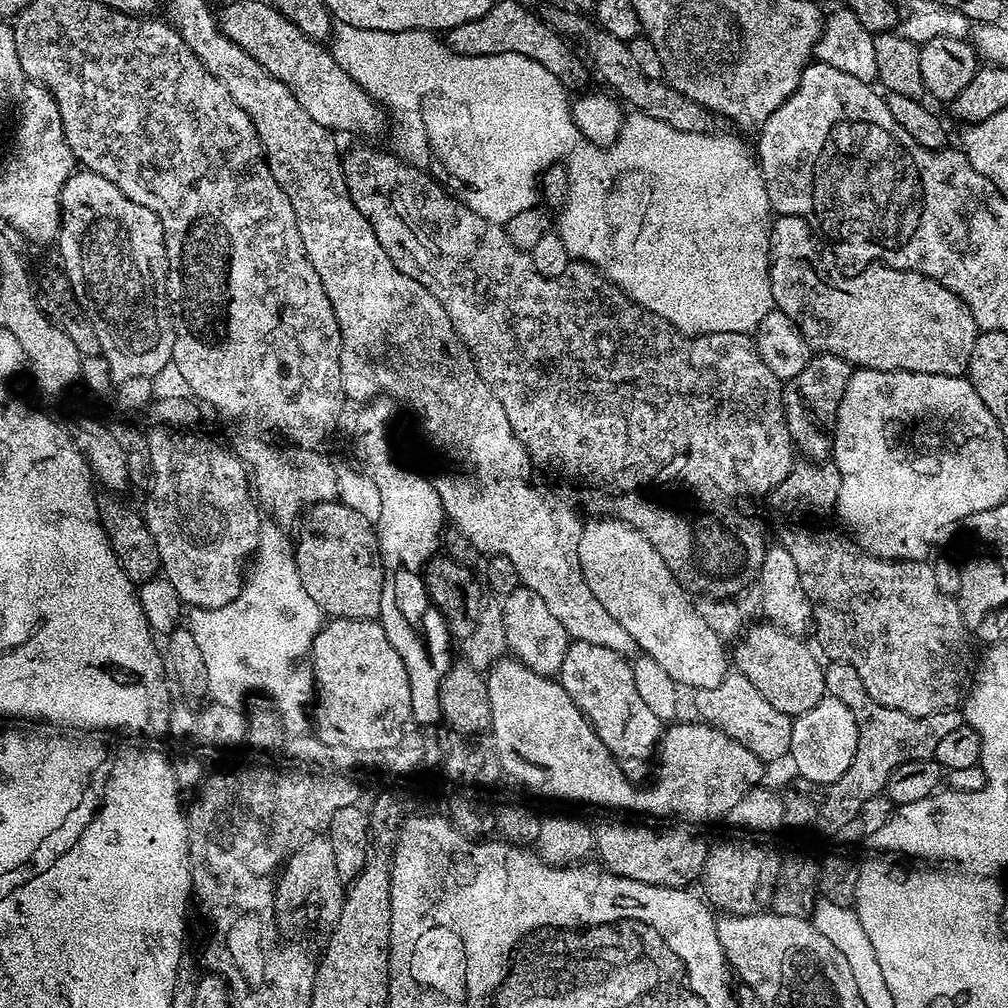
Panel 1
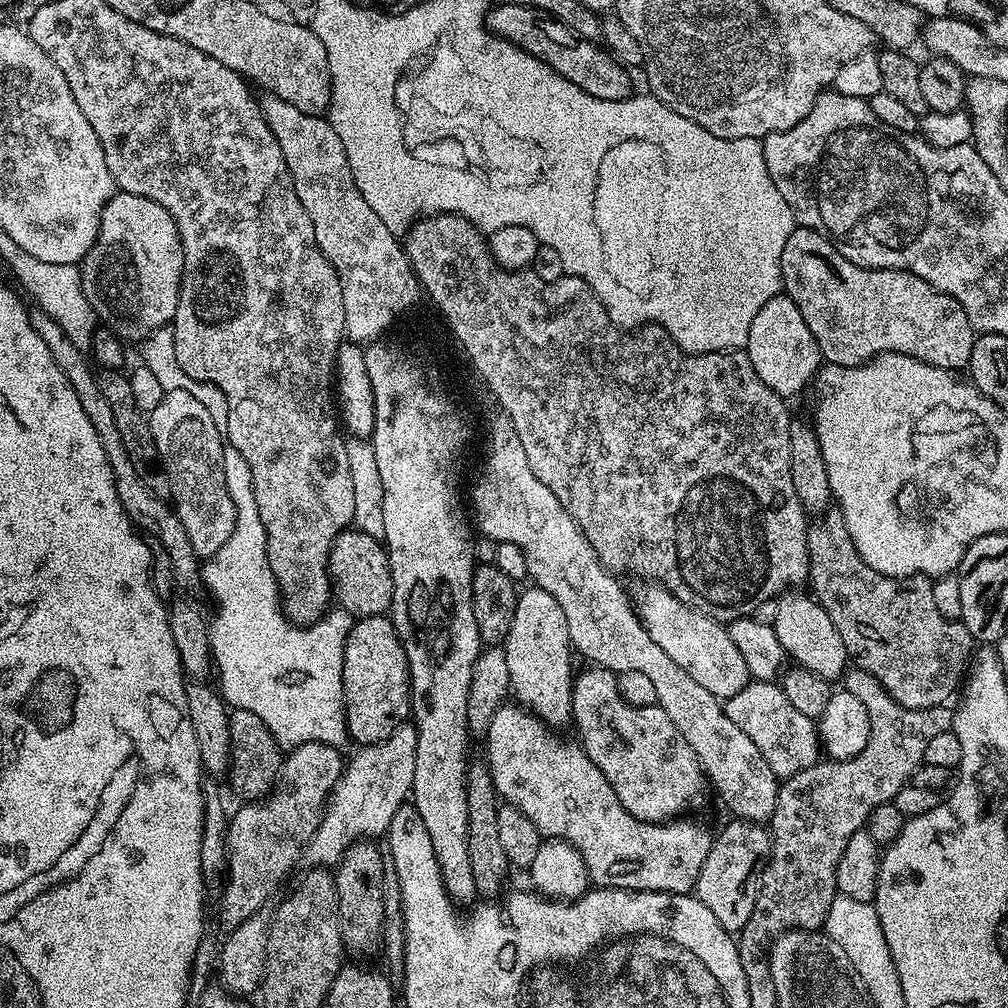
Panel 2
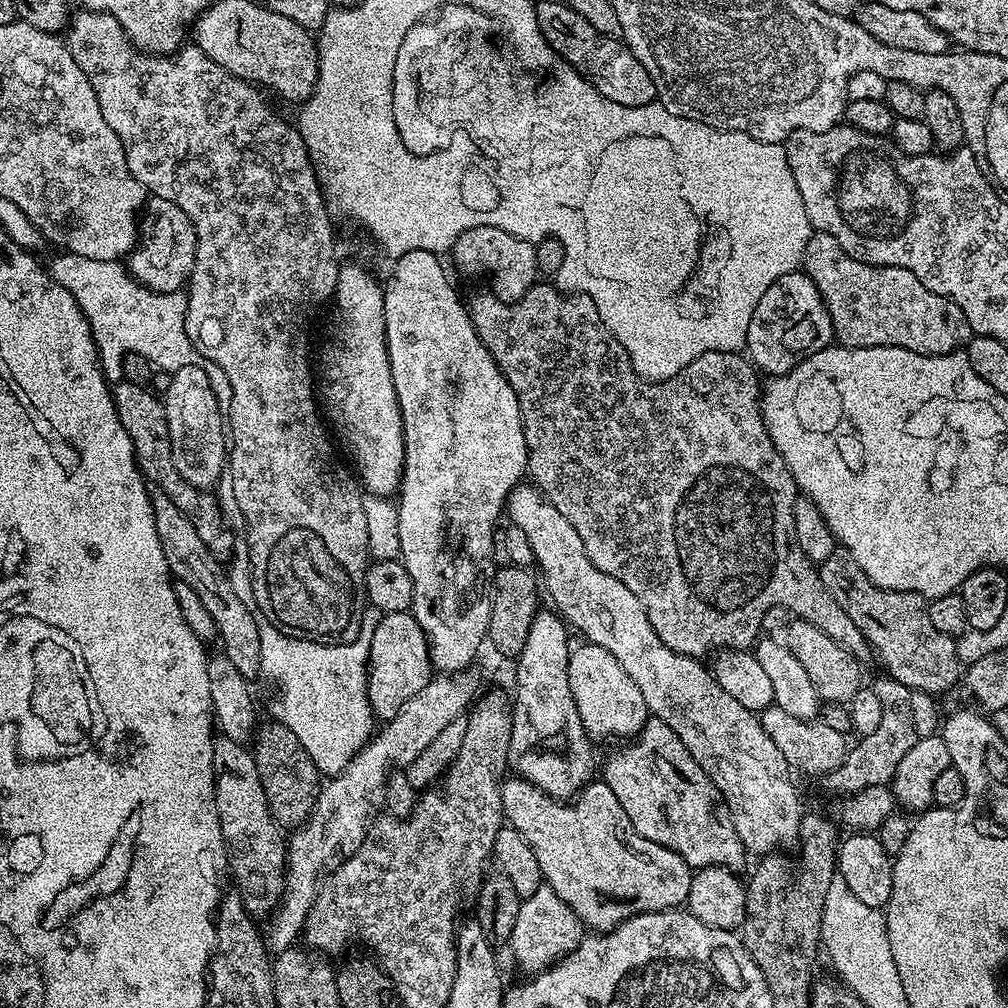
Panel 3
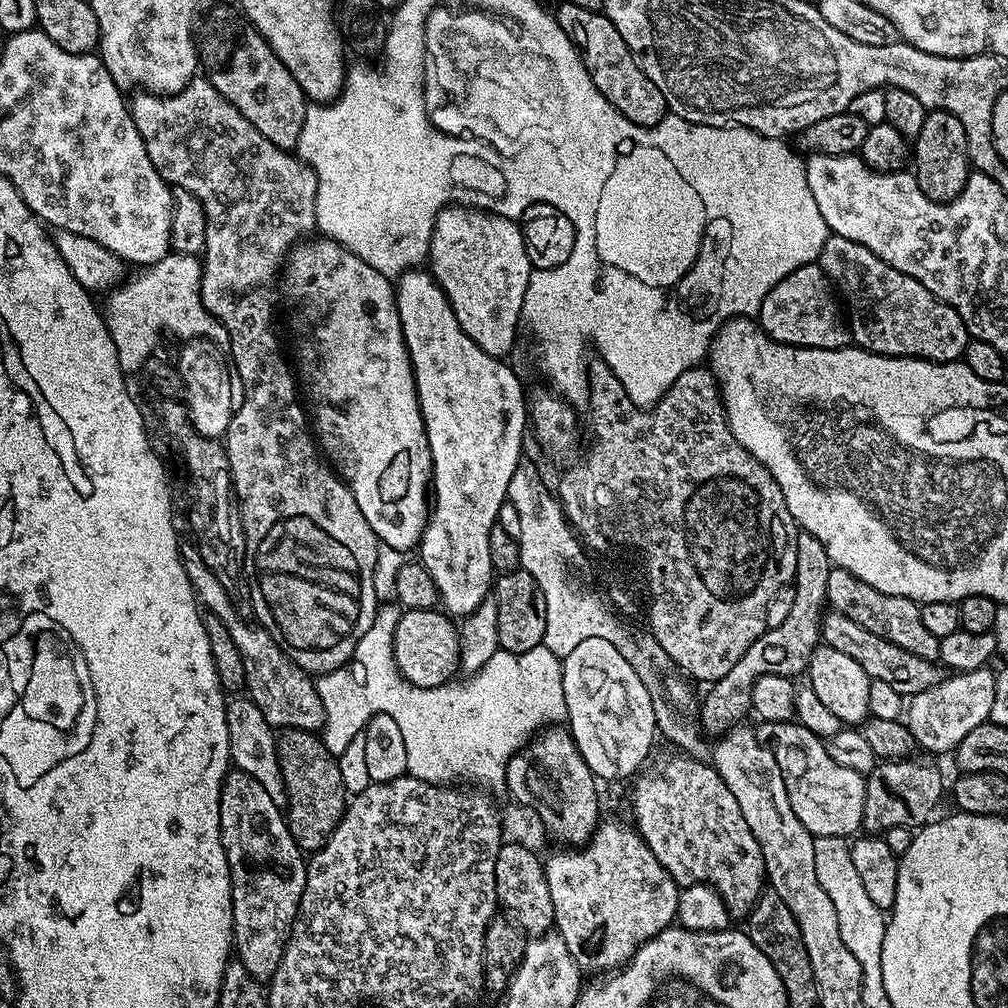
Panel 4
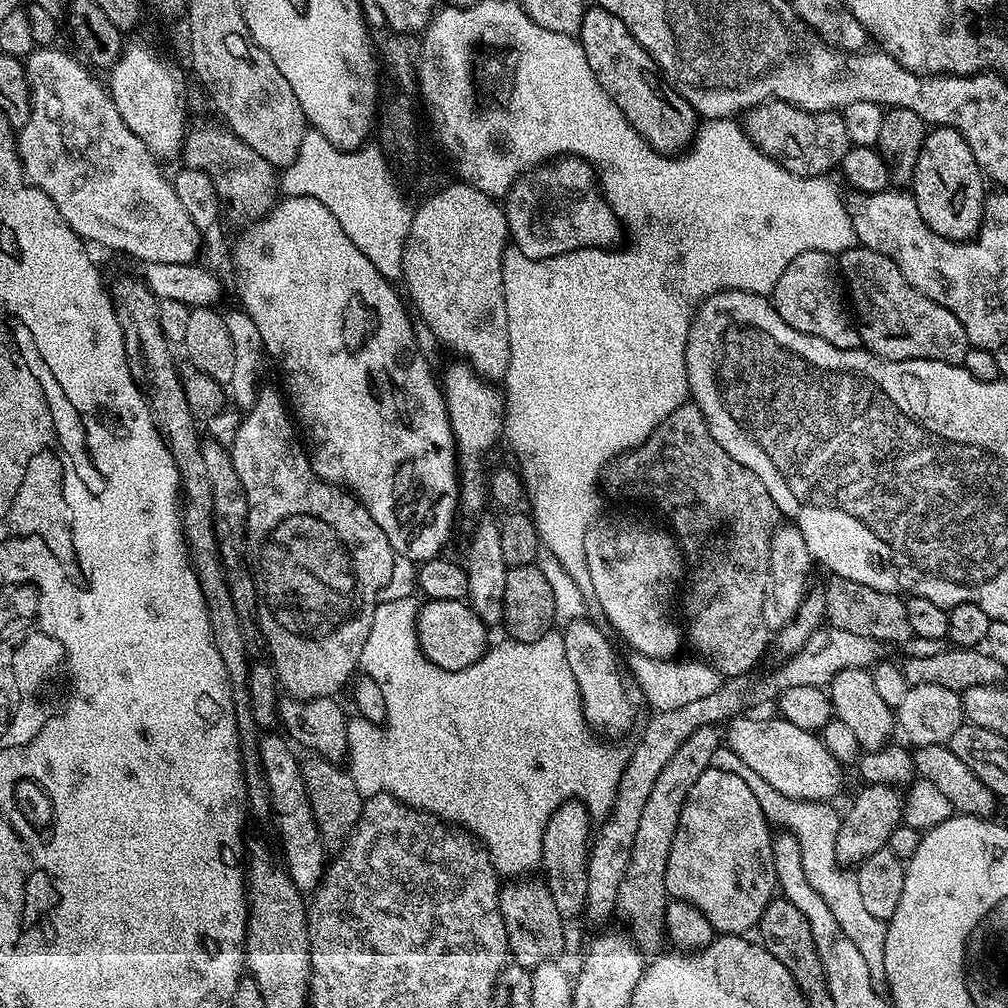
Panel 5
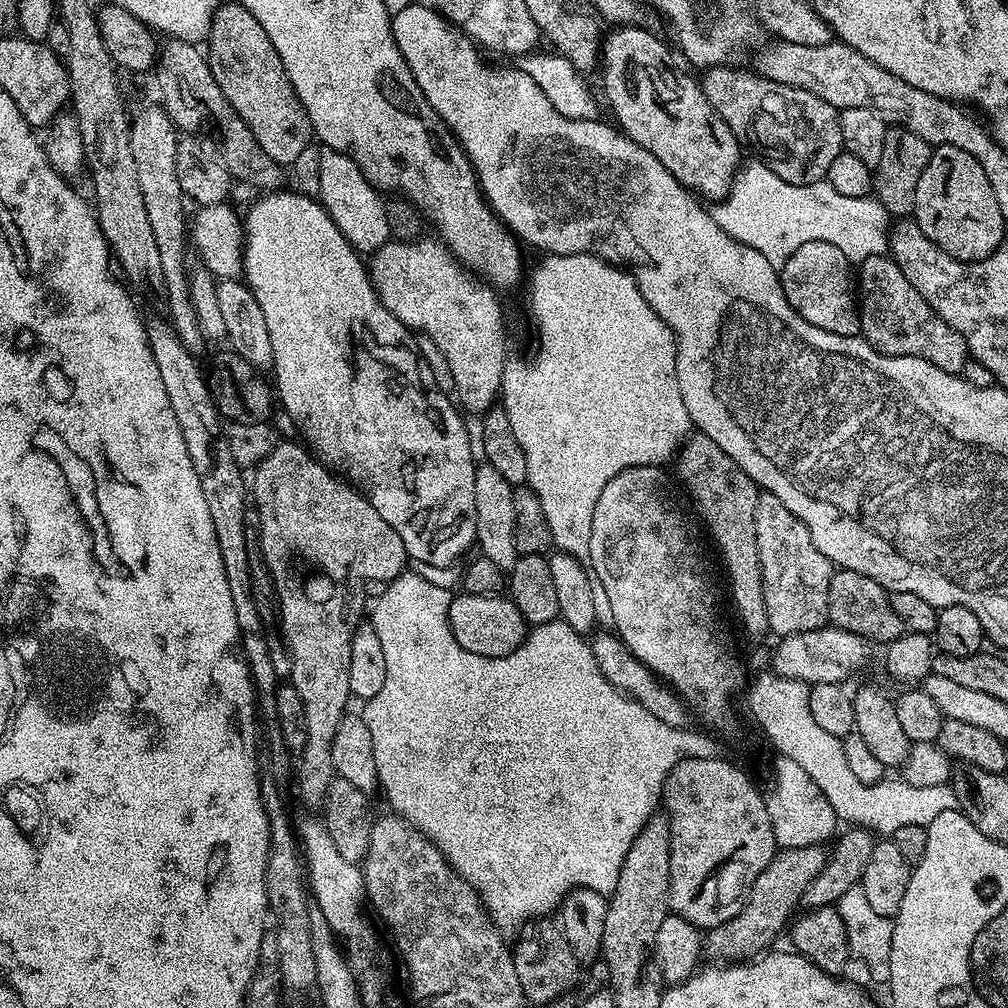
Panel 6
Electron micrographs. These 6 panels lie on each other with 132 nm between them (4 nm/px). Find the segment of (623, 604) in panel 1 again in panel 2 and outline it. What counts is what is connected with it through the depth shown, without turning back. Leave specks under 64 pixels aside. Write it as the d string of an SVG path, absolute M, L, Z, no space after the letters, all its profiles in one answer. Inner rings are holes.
M648 582L645 585L645 588L637 590L636 598L634 596L636 615L640 617L644 629L658 642L658 646L662 646L662 650L666 650L666 654L674 658L677 666L686 670L686 674L690 674L694 682L699 682L704 689L710 690L710 694L714 694L721 701L730 699L734 694L738 694L738 690L742 690L750 683L746 662L742 654L738 654L738 646L730 642L728 629L721 621L702 614L696 608L691 608L689 604L680 603L678 598L674 598L674 594L665 590L663 584Z

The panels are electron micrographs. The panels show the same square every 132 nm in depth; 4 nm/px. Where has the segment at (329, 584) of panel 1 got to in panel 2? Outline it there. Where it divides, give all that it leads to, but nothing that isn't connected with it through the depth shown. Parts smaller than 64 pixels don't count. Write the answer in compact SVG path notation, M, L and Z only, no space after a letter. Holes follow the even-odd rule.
M345 530L332 544L332 553L328 556L328 574L334 585L334 596L345 613L361 616L383 616L392 607L392 571L388 561L388 549L377 537L359 530Z

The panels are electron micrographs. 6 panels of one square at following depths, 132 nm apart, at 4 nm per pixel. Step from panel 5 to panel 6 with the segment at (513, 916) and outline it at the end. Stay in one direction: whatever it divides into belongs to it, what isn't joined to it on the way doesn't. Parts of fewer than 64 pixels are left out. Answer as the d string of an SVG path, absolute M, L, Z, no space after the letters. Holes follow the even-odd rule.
M537 918L519 929L520 936L512 948L514 971L518 974L518 982L522 982L525 1001L532 1000L540 1006L546 1006L551 1000L571 993L576 984L576 975L582 968L577 960L570 942L566 942L564 929L559 923L551 924L548 918Z

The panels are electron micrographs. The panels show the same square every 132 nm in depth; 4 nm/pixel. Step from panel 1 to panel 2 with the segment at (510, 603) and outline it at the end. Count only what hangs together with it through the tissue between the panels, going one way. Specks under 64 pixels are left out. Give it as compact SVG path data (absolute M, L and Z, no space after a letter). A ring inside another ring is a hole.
M530 586L517 595L514 619L503 642L515 699L549 727L571 723L574 667L569 627L562 606L552 594Z

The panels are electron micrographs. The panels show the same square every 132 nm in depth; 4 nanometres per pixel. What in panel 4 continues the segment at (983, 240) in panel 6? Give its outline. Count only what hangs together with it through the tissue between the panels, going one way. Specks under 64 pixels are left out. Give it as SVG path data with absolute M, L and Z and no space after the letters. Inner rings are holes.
M929 111L922 130L914 138L914 175L922 194L937 202L953 200L966 186L969 171L968 139L962 122L949 112Z

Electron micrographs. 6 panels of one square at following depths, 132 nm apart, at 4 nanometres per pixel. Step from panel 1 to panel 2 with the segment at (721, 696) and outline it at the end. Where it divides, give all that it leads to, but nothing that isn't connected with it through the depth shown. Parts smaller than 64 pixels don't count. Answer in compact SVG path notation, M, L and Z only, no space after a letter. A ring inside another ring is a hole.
M752 680L738 694L723 701L724 713L738 730L750 737L750 742L758 746L762 758L770 766L777 778L787 778L798 774L798 770L806 770L814 766L822 756L820 733L817 721L801 714L790 698L786 698L783 687L779 683L766 680Z

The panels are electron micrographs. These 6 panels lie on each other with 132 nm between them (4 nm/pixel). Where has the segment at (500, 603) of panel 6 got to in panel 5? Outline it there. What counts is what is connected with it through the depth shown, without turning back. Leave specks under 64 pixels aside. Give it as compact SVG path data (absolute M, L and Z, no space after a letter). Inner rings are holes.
M428 600L424 604L421 603L416 613L416 630L422 652L430 662L441 667L442 670L458 671L470 667L472 663L482 659L490 647L490 641L488 641L489 625L484 624L478 618L471 604L464 600Z

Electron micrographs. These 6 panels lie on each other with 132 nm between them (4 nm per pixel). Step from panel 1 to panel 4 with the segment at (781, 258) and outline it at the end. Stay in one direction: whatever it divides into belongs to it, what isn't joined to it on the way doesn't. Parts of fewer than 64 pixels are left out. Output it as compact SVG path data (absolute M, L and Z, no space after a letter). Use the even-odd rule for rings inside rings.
M831 234L822 246L818 263L846 309L850 340L855 347L879 356L915 356L936 364L950 364L963 357L970 337L958 310L930 294L910 274L894 270L866 246Z

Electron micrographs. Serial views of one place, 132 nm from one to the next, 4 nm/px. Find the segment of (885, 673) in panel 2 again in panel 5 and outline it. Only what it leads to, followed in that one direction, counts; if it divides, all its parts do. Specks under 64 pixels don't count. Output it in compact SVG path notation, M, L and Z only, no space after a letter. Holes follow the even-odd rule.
M832 576L829 581L823 589L826 594L826 620L831 627L847 630L849 634L862 634L862 638L874 638L886 646L902 646L912 639L906 606L897 593L874 590L874 586L862 586L862 582L850 582L850 578L841 576Z

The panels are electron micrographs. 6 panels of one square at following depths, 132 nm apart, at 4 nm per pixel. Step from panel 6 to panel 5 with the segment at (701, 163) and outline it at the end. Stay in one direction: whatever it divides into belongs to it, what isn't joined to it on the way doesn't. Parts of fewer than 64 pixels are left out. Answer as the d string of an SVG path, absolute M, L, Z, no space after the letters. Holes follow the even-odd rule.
M588 6L584 9L582 26L578 33L580 45L584 48L586 62L594 70L594 78L606 90L606 94L622 110L622 114L634 126L634 130L651 148L665 154L680 154L691 145L698 127L696 111L662 79L656 63L652 61L634 34L614 14L605 8Z

